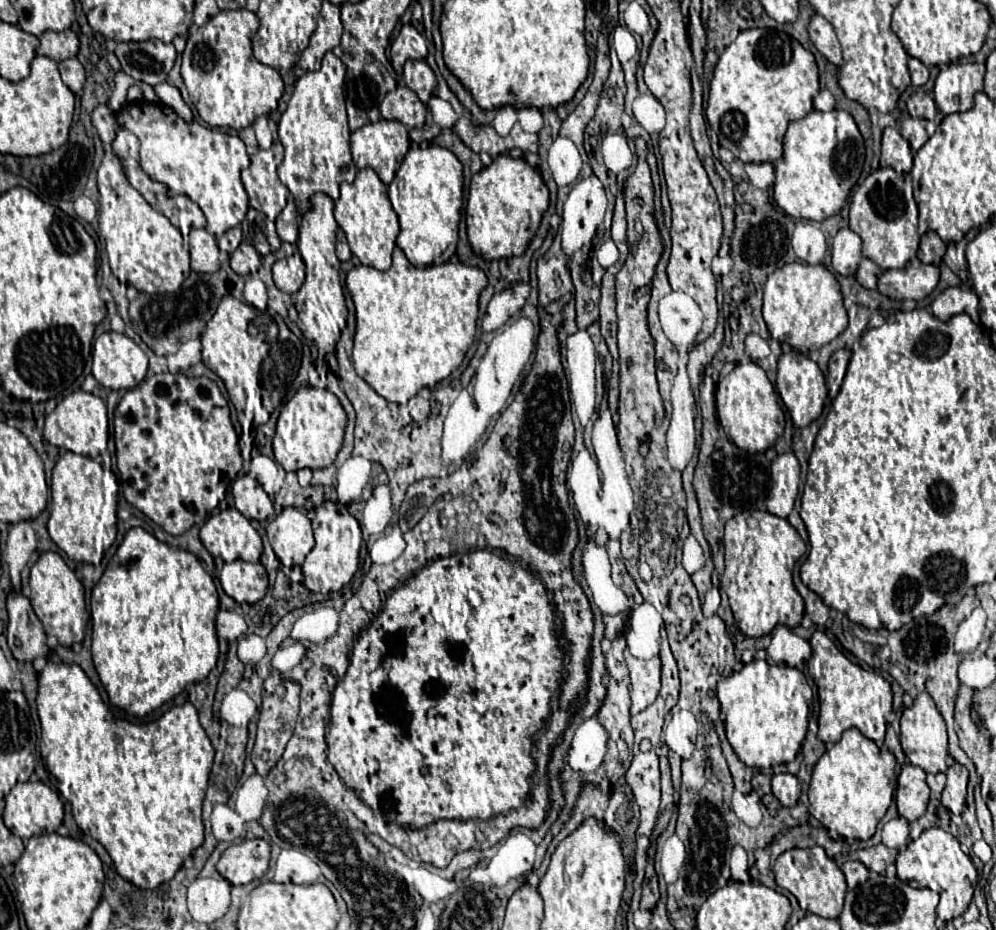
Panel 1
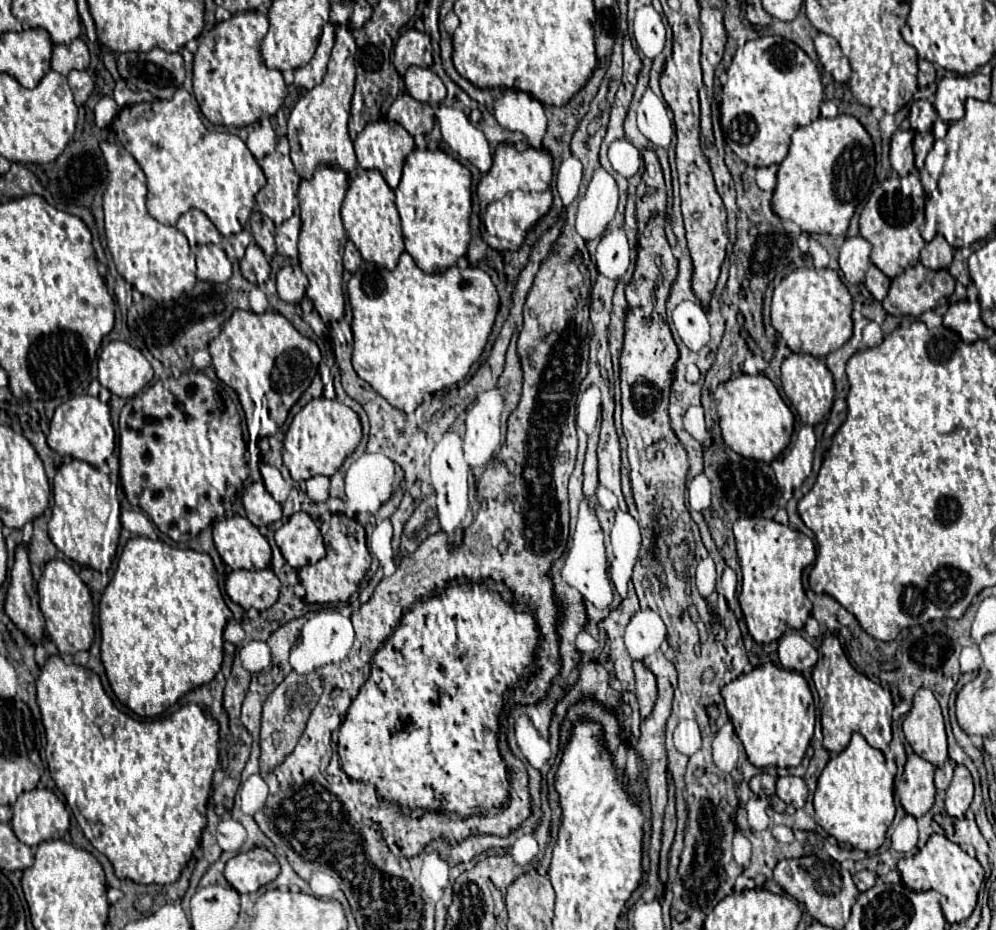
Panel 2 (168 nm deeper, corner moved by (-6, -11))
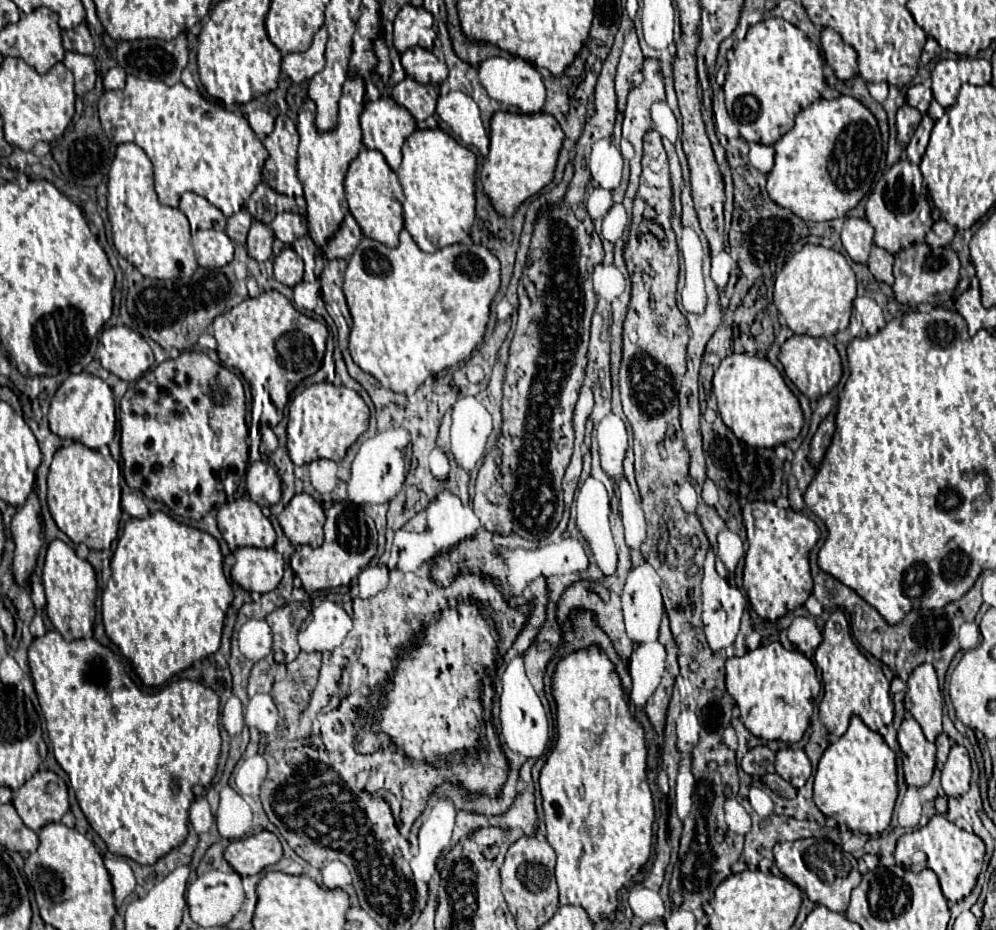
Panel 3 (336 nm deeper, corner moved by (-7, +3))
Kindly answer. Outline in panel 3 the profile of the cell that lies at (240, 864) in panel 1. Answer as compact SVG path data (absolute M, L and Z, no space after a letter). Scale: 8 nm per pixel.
M261 831L253 837L233 841L225 849L225 859L241 877L261 873L265 867L277 863L281 855L281 843L271 831Z

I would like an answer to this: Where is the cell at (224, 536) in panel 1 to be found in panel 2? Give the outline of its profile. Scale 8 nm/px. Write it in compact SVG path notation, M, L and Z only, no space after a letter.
M230 517L214 523L214 545L222 561L230 569L248 569L260 571L266 569L272 561L272 551L266 537L246 519Z

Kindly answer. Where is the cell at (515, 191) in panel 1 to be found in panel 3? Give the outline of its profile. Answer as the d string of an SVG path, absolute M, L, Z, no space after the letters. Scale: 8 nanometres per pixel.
M497 111L489 125L489 155L481 167L481 181L493 207L511 217L515 209L531 195L539 193L553 179L557 155L563 143L563 129L549 113L509 113Z

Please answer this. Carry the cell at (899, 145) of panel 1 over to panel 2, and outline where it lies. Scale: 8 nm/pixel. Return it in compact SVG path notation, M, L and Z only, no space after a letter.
M896 131L890 143L890 165L894 171L904 177L906 175L919 175L914 164L914 151L912 151L912 133Z

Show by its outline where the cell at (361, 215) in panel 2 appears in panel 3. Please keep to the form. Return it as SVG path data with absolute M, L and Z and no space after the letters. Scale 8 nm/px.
M361 149L357 159L351 161L347 177L345 177L345 195L349 201L349 211L357 219L365 237L381 241L387 247L399 245L399 231L403 229L403 209L395 191L399 191L399 179L395 171L387 165L385 157L379 151Z

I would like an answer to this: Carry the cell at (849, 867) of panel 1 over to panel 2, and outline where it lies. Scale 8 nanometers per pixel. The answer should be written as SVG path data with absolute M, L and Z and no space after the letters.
M860 871L854 875L854 885L858 887L858 891L868 891L876 881L876 873L872 871Z

